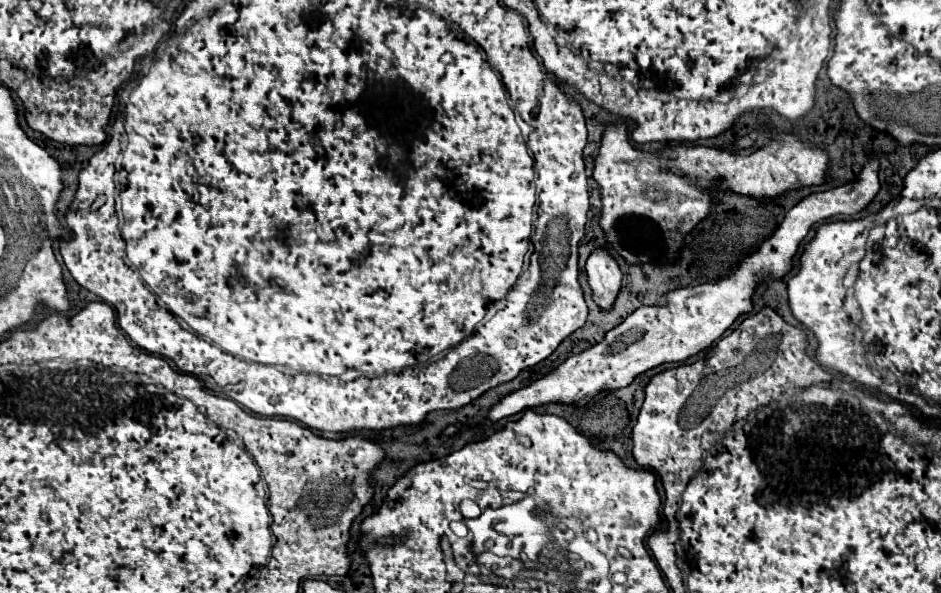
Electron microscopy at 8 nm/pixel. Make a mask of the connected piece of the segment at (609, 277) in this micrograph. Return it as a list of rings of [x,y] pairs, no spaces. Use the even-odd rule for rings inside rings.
[[[602,246],[594,248],[586,262],[586,274],[596,304],[602,306],[604,310],[612,308],[622,280],[622,272],[618,268],[616,258]]]

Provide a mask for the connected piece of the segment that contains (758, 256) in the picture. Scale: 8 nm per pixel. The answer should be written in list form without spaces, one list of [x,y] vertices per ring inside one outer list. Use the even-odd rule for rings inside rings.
[[[870,154],[866,164],[862,166],[860,174],[838,186],[824,192],[814,192],[806,198],[802,198],[784,218],[780,228],[774,232],[770,240],[766,240],[758,252],[750,254],[740,268],[730,276],[716,284],[702,284],[696,288],[678,288],[664,296],[666,304],[658,306],[640,306],[634,310],[620,326],[606,332],[604,340],[596,346],[570,356],[566,362],[562,362],[554,372],[548,376],[536,380],[534,384],[520,388],[508,396],[504,396],[496,406],[492,406],[488,418],[492,422],[498,422],[500,418],[512,416],[516,412],[522,412],[526,408],[542,406],[548,402],[562,402],[570,404],[576,402],[578,406],[584,406],[588,400],[592,400],[600,390],[616,390],[628,386],[636,376],[642,372],[660,366],[664,362],[682,362],[700,350],[712,346],[730,326],[732,322],[752,310],[752,292],[756,288],[756,282],[764,274],[772,274],[774,278],[784,276],[792,266],[792,256],[796,254],[800,242],[812,228],[812,224],[832,218],[836,214],[842,216],[854,216],[860,212],[878,192],[878,156]]]

